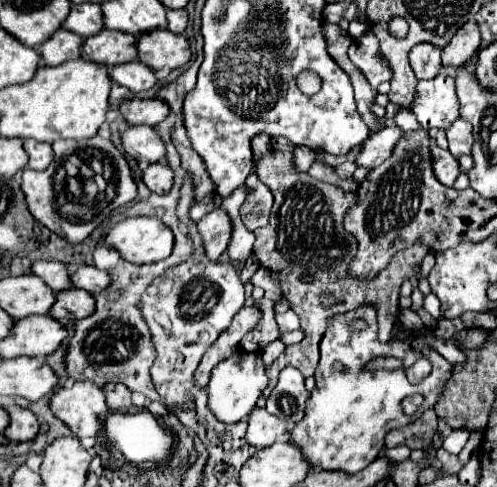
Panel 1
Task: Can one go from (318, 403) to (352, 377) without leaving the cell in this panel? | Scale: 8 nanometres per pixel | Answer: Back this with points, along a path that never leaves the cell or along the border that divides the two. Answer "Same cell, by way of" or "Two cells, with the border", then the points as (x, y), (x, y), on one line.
Same cell, by way of (335, 394)

